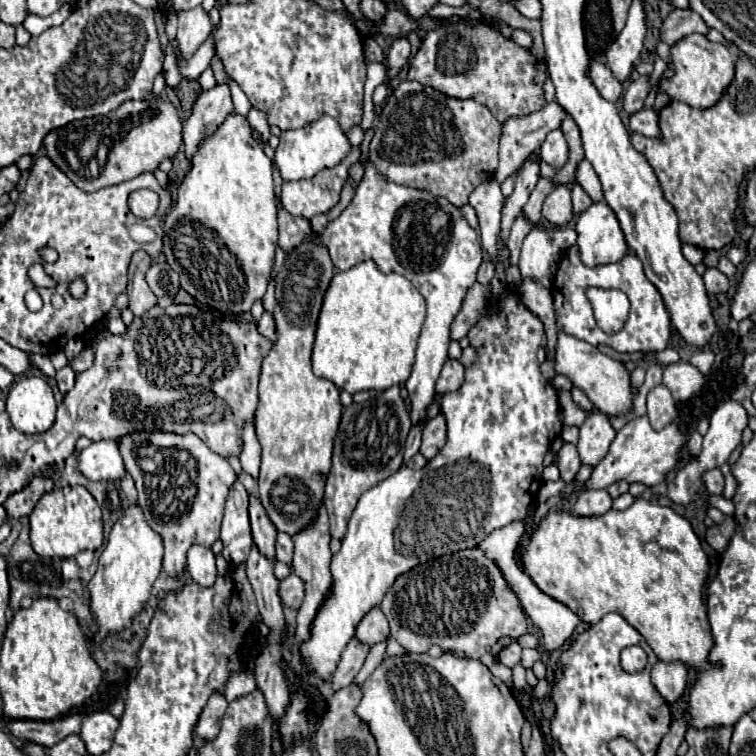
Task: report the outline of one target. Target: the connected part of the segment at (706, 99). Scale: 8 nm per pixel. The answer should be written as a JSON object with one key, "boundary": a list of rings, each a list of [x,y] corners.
{"boundary":[[[703,34],[683,36],[669,50],[671,58],[667,68],[673,70],[673,76],[659,80],[659,88],[669,96],[669,100],[679,100],[693,108],[711,108],[713,104],[717,104],[717,100],[721,100],[725,88],[733,82],[735,76],[733,52],[719,42],[707,40]]]}

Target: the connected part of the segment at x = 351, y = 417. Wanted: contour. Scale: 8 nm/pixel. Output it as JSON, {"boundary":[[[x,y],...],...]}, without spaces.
{"boundary":[[[393,386],[381,392],[377,398],[371,398],[363,404],[351,404],[343,410],[333,448],[333,468],[325,486],[323,502],[329,514],[333,538],[345,536],[349,516],[353,514],[359,496],[403,466],[403,450],[409,428],[411,416],[399,394],[399,386]]]}

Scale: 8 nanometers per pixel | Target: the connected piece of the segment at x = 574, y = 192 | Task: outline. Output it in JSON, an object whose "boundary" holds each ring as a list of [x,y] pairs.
{"boundary":[[[577,182],[571,188],[571,198],[573,198],[573,212],[575,214],[581,214],[591,206],[591,198],[587,196],[587,192]]]}

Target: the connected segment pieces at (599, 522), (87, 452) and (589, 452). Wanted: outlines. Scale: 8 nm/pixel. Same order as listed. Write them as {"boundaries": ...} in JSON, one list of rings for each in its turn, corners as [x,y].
{"boundaries":[[[[637,498],[627,510],[609,510],[603,516],[575,518],[559,510],[549,510],[539,530],[529,536],[521,562],[531,580],[551,598],[567,604],[587,624],[597,624],[605,614],[621,614],[665,662],[683,662],[697,670],[719,666],[709,660],[713,636],[703,604],[703,586],[709,574],[709,560],[695,536],[689,520],[667,506],[649,504]]],[[[111,440],[93,442],[79,454],[79,470],[89,480],[121,480],[125,476],[125,466],[119,454],[119,448]]],[[[591,414],[585,424],[581,426],[581,438],[577,444],[581,462],[585,466],[595,468],[605,454],[609,452],[609,446],[615,438],[615,430],[605,414]]]]}

